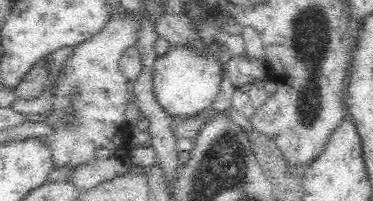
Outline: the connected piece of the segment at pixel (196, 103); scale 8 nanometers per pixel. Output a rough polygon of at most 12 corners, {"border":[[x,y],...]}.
{"border":[[174,46],[156,60],[156,103],[172,122],[212,110],[220,63]]}

